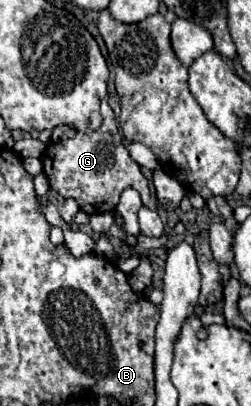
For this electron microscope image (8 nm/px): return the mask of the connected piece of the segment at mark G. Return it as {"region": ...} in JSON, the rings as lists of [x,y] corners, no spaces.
{"region":[[[102,101],[102,117],[104,123],[98,131],[92,131],[88,135],[76,133],[72,139],[58,141],[48,149],[48,159],[52,163],[52,171],[48,171],[50,187],[58,191],[62,197],[76,199],[80,209],[86,211],[88,215],[112,211],[120,199],[120,193],[126,187],[134,187],[142,195],[144,205],[154,209],[148,179],[140,171],[140,165],[130,157],[128,149],[122,145],[114,111],[106,101]]]}

